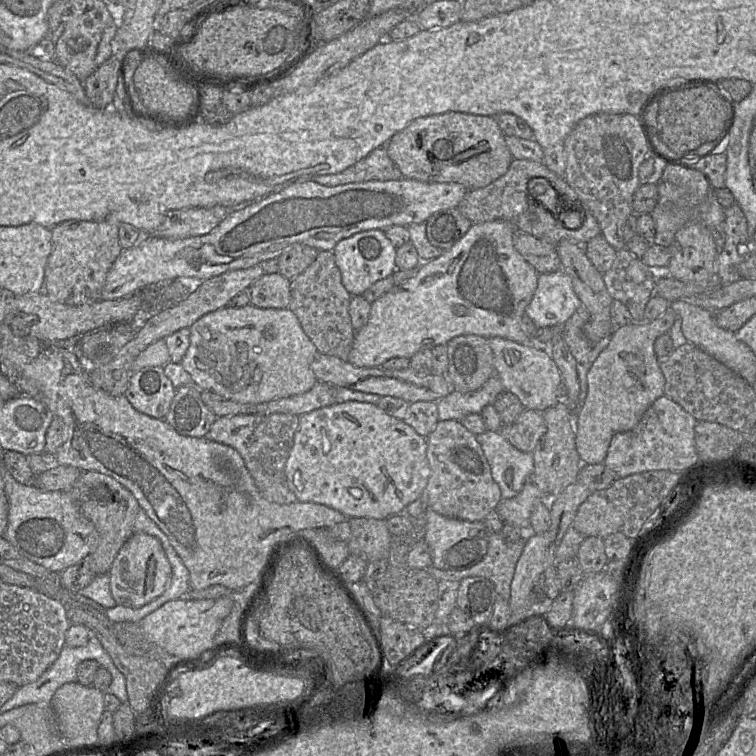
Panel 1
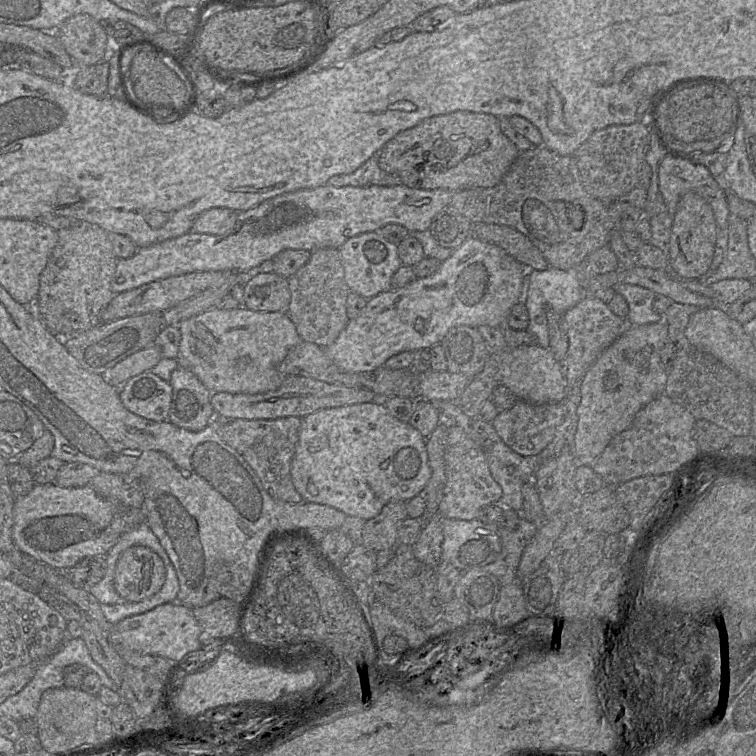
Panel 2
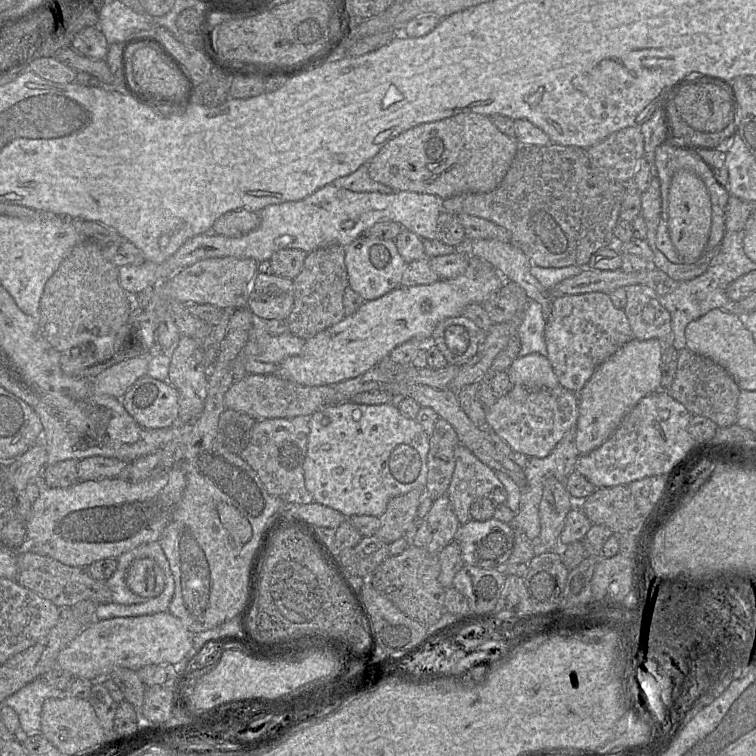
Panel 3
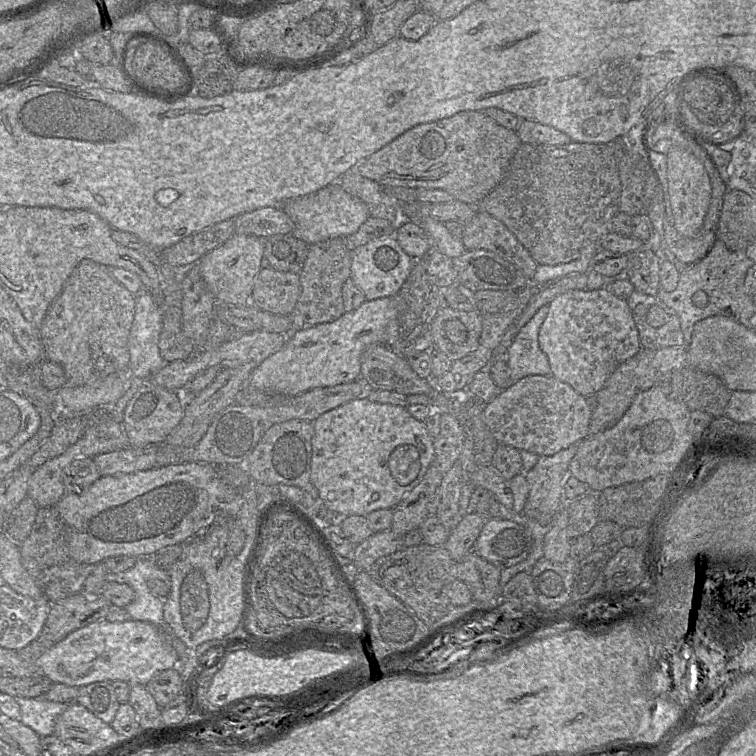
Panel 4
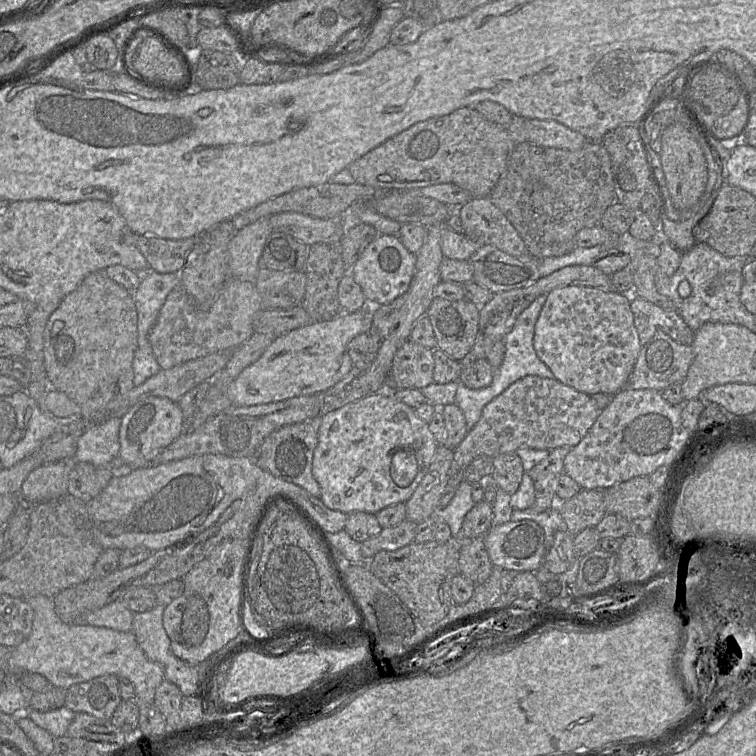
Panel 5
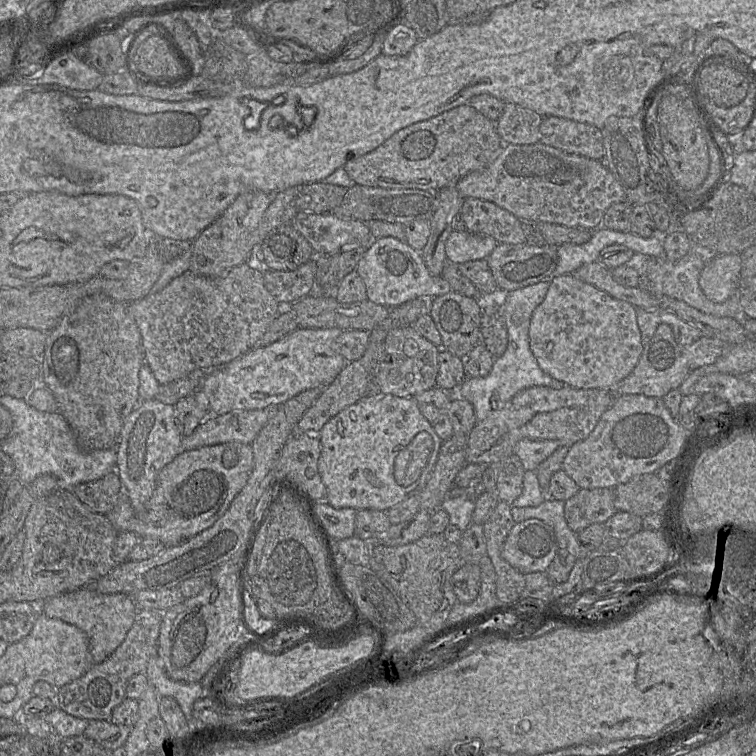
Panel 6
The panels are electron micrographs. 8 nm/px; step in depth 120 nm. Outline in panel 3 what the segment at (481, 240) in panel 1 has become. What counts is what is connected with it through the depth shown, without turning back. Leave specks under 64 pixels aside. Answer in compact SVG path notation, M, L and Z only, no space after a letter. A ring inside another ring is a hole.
M469 254L469 264L466 272L453 279L438 281L410 287L398 286L383 296L364 301L352 315L344 316L338 323L330 326L315 336L305 340L298 355L284 359L277 367L275 375L304 386L322 386L355 378L374 367L383 358L403 342L416 337L429 341L436 325L449 317L461 316L464 308L472 303L482 304L493 292L505 284L503 276L487 260Z

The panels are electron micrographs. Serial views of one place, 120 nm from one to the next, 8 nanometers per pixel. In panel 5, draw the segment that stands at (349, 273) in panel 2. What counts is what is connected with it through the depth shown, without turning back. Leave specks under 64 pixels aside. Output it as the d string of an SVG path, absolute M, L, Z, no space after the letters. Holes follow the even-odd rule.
M381 234L365 248L349 273L362 289L367 306L377 307L391 303L408 290L415 264L416 255L402 244L397 235Z

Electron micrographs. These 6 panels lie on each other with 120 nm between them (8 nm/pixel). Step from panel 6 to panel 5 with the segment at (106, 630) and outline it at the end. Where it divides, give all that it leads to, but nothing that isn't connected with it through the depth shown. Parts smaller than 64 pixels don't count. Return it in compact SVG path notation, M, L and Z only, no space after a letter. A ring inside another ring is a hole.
M116 600L87 614L84 617L84 623L119 632L129 632L132 631L134 614L120 600Z

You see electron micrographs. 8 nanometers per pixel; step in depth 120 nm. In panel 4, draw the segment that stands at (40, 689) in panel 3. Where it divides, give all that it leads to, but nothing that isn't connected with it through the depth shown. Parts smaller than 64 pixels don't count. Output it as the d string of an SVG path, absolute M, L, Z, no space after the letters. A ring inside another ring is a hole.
M14 698L20 706L20 721L40 737L54 735L56 718L64 713L70 705L43 698Z

